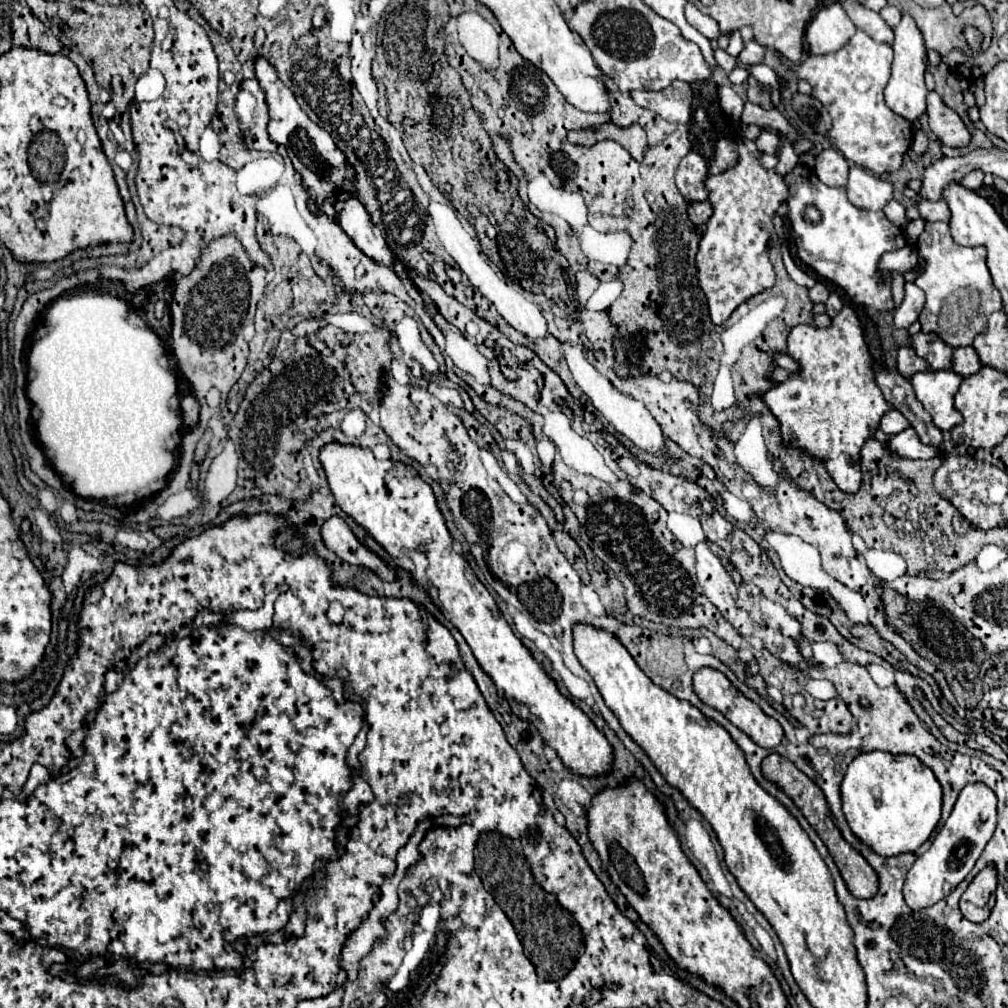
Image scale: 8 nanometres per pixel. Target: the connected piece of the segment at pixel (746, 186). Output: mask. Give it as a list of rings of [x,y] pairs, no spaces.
[[[741,138],[737,164],[705,180],[713,214],[707,220],[705,234],[699,242],[695,268],[713,324],[723,324],[737,306],[775,286],[775,272],[769,262],[773,214],[791,198],[791,192],[781,174],[763,168],[759,156],[761,152],[757,150],[755,140]]]

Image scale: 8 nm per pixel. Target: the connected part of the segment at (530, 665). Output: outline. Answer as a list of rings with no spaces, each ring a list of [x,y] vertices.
[[[327,444],[319,458],[341,510],[359,522],[367,534],[389,552],[399,568],[411,574],[411,552],[419,550],[419,546],[425,548],[429,560],[427,580],[437,590],[437,608],[463,634],[479,666],[495,682],[497,694],[509,702],[513,714],[531,722],[539,730],[543,742],[557,752],[565,768],[573,774],[609,774],[613,768],[613,748],[587,714],[557,690],[555,682],[513,634],[493,596],[479,582],[467,560],[453,550],[451,534],[437,508],[431,486],[423,484],[419,474],[403,462],[375,460],[369,448]]]

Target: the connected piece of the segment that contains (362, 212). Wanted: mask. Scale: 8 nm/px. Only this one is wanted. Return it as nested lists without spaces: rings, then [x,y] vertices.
[[[349,194],[349,198],[341,198],[335,210],[339,214],[339,226],[365,256],[383,266],[391,266],[397,262],[381,230],[371,222],[371,216],[355,194]]]

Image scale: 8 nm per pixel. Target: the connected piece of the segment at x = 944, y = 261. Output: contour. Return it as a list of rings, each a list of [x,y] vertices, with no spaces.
[[[927,222],[917,240],[917,278],[915,284],[925,292],[925,306],[919,316],[925,334],[937,334],[951,348],[971,346],[973,338],[985,332],[987,318],[1001,310],[1001,294],[993,286],[991,274],[985,266],[983,246],[959,246],[949,232],[947,222]]]

